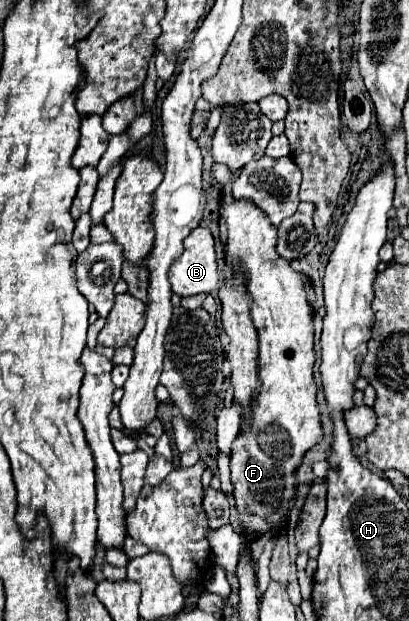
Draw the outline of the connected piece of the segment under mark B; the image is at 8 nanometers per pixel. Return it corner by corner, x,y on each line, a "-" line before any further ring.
197,227
185,239
185,251
169,269
173,293
181,297
211,293
217,287
217,261
213,235
207,227

